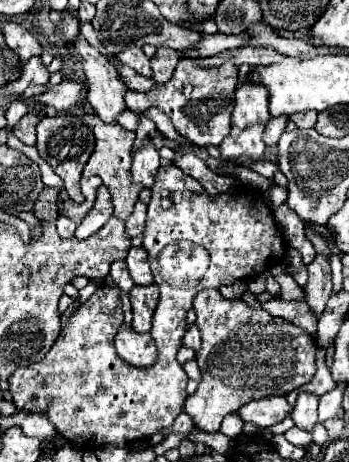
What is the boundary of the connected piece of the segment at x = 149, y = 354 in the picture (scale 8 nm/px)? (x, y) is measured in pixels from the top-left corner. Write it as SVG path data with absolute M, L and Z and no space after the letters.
M122 325L115 336L115 348L131 366L149 366L157 360L157 346L151 334L137 334L130 325Z

